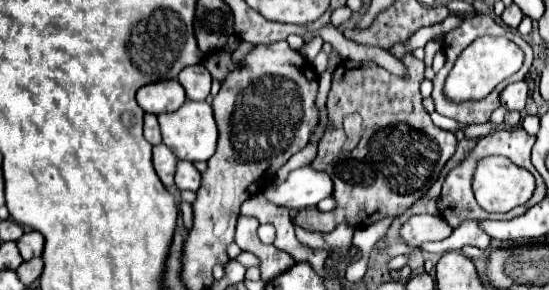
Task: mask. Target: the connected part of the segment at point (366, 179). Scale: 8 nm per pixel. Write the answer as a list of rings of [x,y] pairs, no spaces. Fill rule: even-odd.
[[[408,53],[402,61],[408,67],[406,77],[396,77],[386,69],[378,67],[376,63],[342,61],[342,65],[336,67],[332,77],[332,89],[328,93],[330,127],[320,139],[318,155],[312,161],[312,167],[318,171],[326,171],[332,177],[334,199],[338,203],[338,209],[330,213],[300,211],[296,215],[296,223],[302,229],[328,233],[328,231],[334,231],[338,223],[368,227],[382,217],[398,217],[432,187],[444,163],[454,155],[456,143],[458,143],[454,133],[436,127],[422,105],[420,81],[424,79],[424,63],[414,59],[412,53]]]

